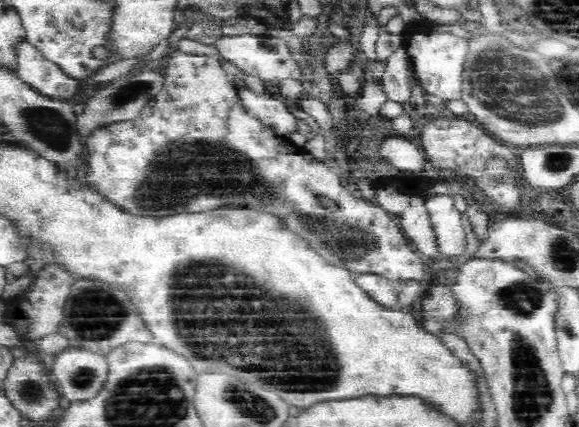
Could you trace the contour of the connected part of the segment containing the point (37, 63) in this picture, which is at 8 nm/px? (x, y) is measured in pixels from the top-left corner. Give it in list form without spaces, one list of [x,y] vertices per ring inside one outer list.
[[[28,42],[20,45],[17,76],[35,92],[53,99],[71,98],[78,81],[67,76],[59,66],[49,62]]]

